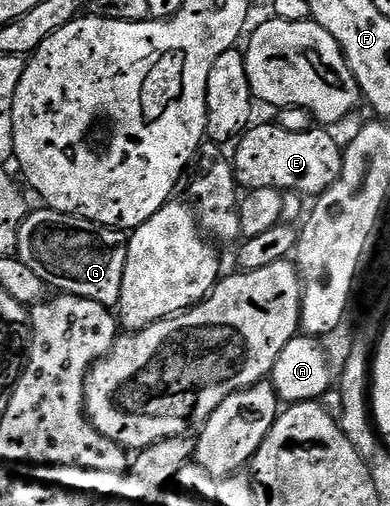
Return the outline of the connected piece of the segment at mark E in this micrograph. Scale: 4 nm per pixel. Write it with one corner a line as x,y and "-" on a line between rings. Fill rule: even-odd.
276,122
256,124
241,133
238,149
232,152
234,178
239,189
276,188
317,198
340,178
344,148
332,142
325,127
315,126
304,134
292,134

